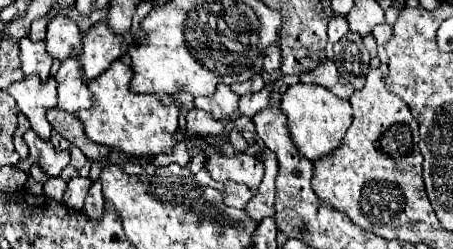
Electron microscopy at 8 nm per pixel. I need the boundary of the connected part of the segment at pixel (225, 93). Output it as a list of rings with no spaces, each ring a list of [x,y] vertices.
[[[221,84],[221,86],[217,86],[217,90],[215,90],[213,96],[209,96],[209,98],[195,98],[195,104],[197,104],[197,108],[209,112],[217,120],[219,118],[229,120],[229,118],[237,116],[239,96],[233,94],[229,86]]]

